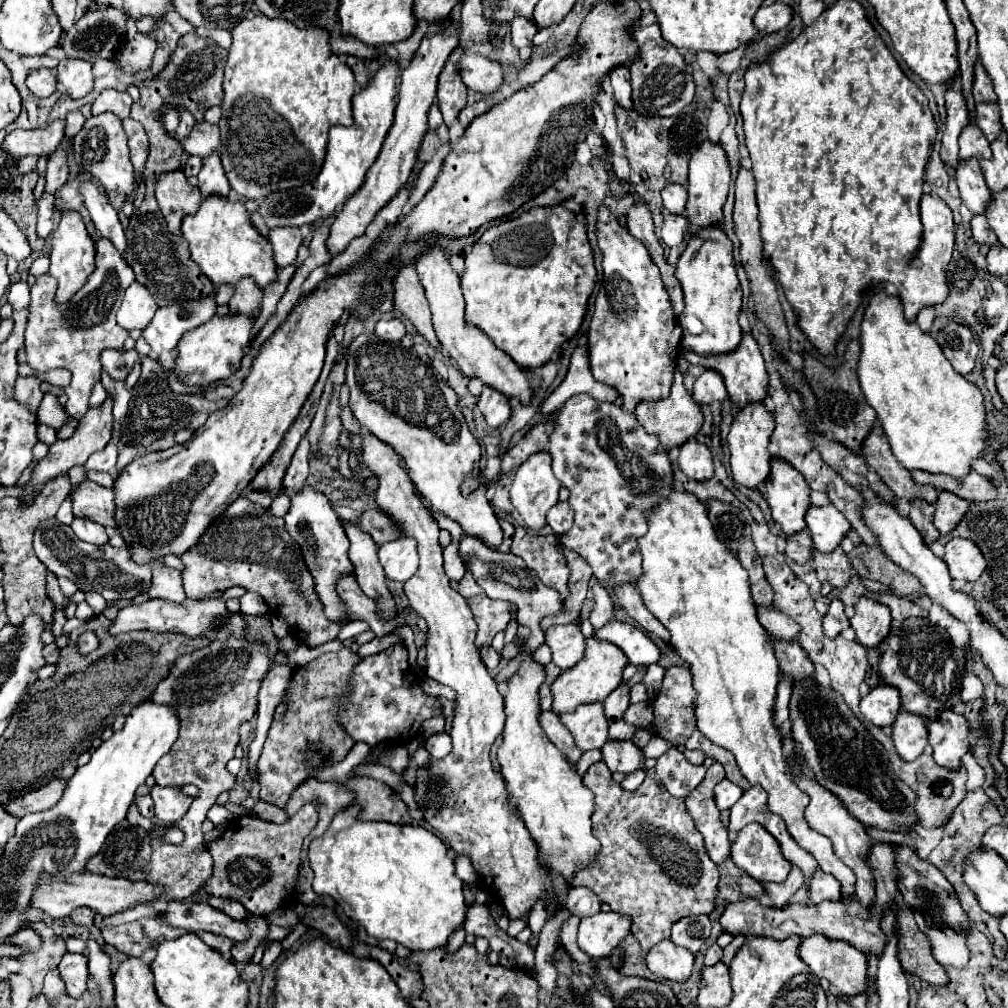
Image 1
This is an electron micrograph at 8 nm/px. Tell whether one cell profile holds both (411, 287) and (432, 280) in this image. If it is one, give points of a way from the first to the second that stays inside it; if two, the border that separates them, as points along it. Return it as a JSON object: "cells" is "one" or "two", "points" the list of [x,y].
{"cells":"two","points":[[415,267],[425,289],[426,299],[432,312],[432,323],[440,340],[442,350]]}

